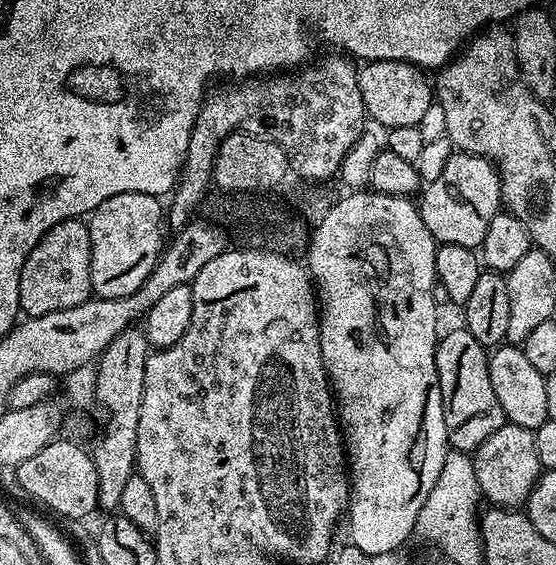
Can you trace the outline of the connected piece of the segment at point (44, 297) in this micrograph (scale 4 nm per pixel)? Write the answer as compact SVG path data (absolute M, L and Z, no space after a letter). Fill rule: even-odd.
M83 219L63 220L47 232L30 250L20 271L18 294L20 311L25 317L50 314L54 310L70 310L93 295L90 282L90 230Z

